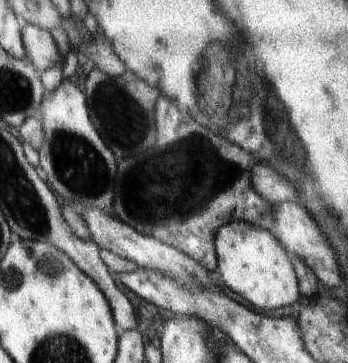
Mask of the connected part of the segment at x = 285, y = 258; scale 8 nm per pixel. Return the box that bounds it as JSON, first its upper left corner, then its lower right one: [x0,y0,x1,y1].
[216,222,300,309]

